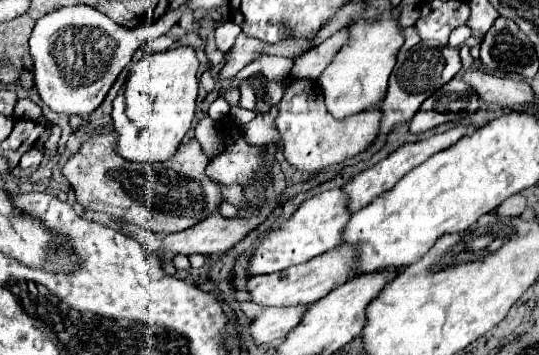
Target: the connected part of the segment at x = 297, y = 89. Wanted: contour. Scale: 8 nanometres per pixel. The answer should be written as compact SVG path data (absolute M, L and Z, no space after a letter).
M293 79L293 83L287 87L279 103L279 115L277 115L277 129L283 141L283 155L297 171L319 173L319 169L343 163L355 157L357 153L365 151L373 143L379 131L379 119L381 113L377 107L377 109L363 111L355 117L349 117L345 121L337 121L327 111L317 81Z

